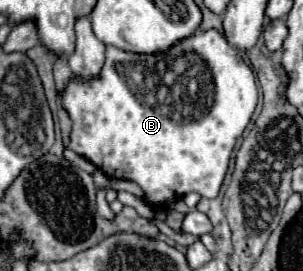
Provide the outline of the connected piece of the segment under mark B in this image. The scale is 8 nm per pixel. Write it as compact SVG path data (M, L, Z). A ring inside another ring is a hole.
M214 28L198 30L178 40L168 52L154 52L152 56L106 46L106 60L100 74L90 78L74 76L62 92L62 108L72 120L68 148L90 160L110 178L134 180L152 206L164 206L188 192L216 198L226 178L234 144L246 130L256 102L254 72L238 50ZM190 100L206 100L206 114L182 106L182 102Z

